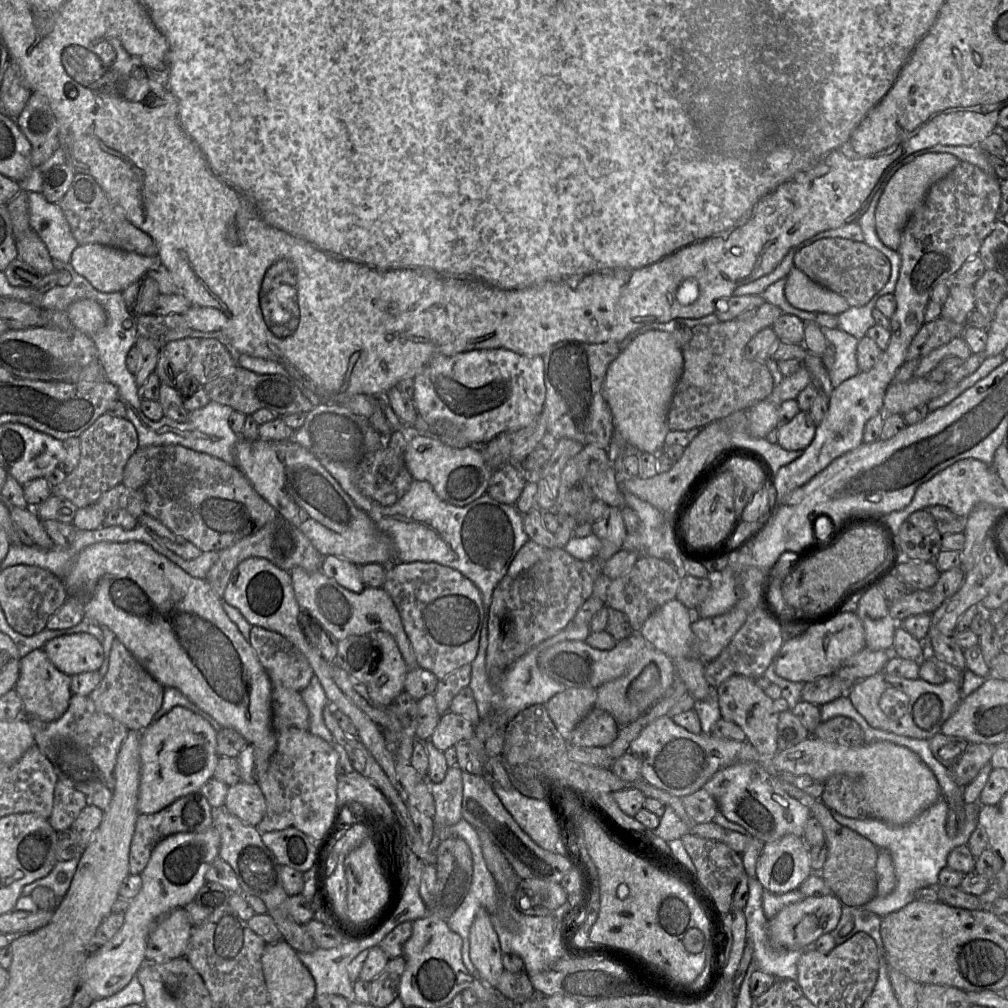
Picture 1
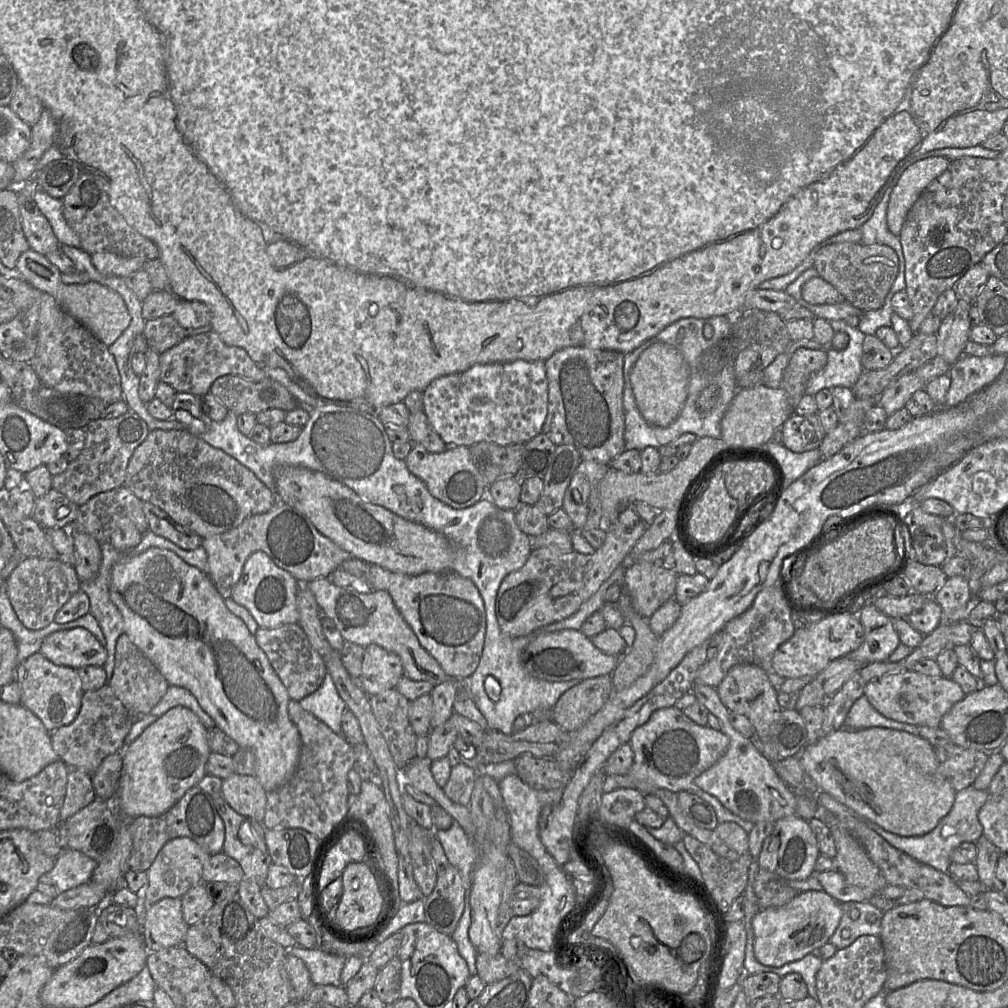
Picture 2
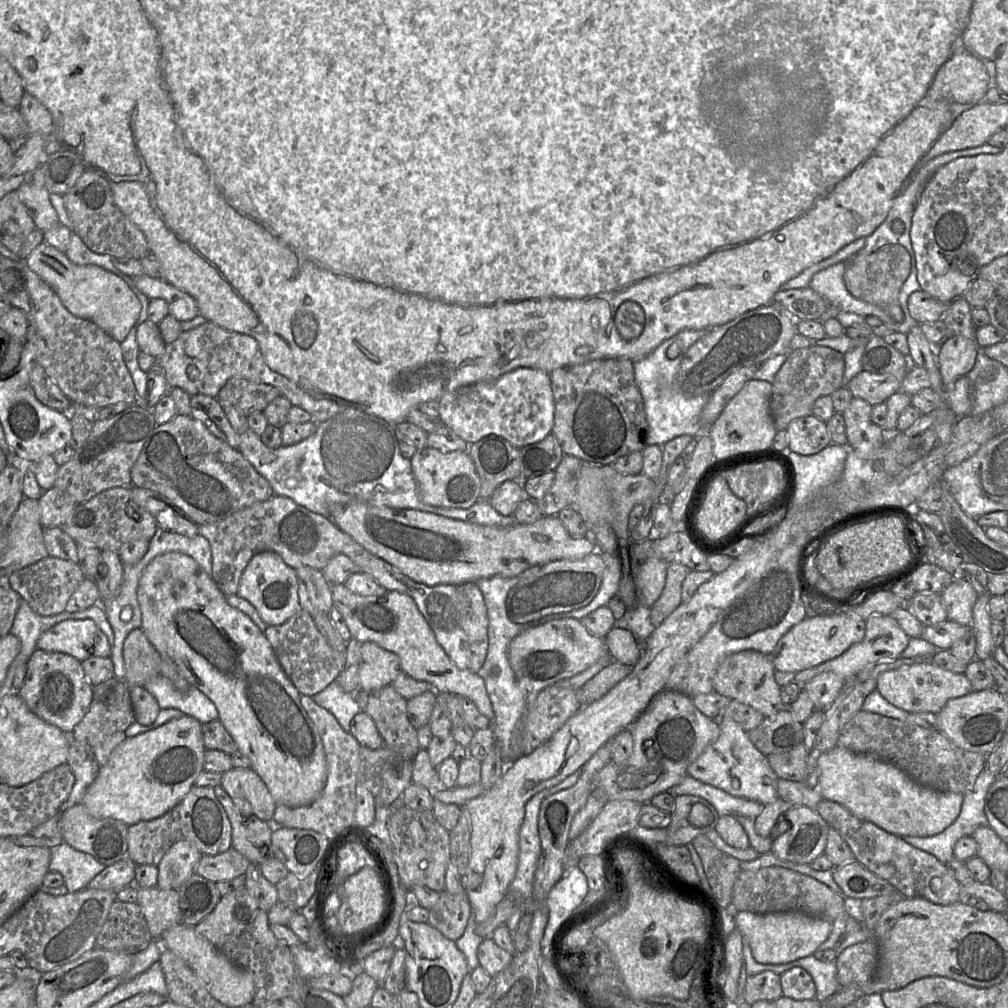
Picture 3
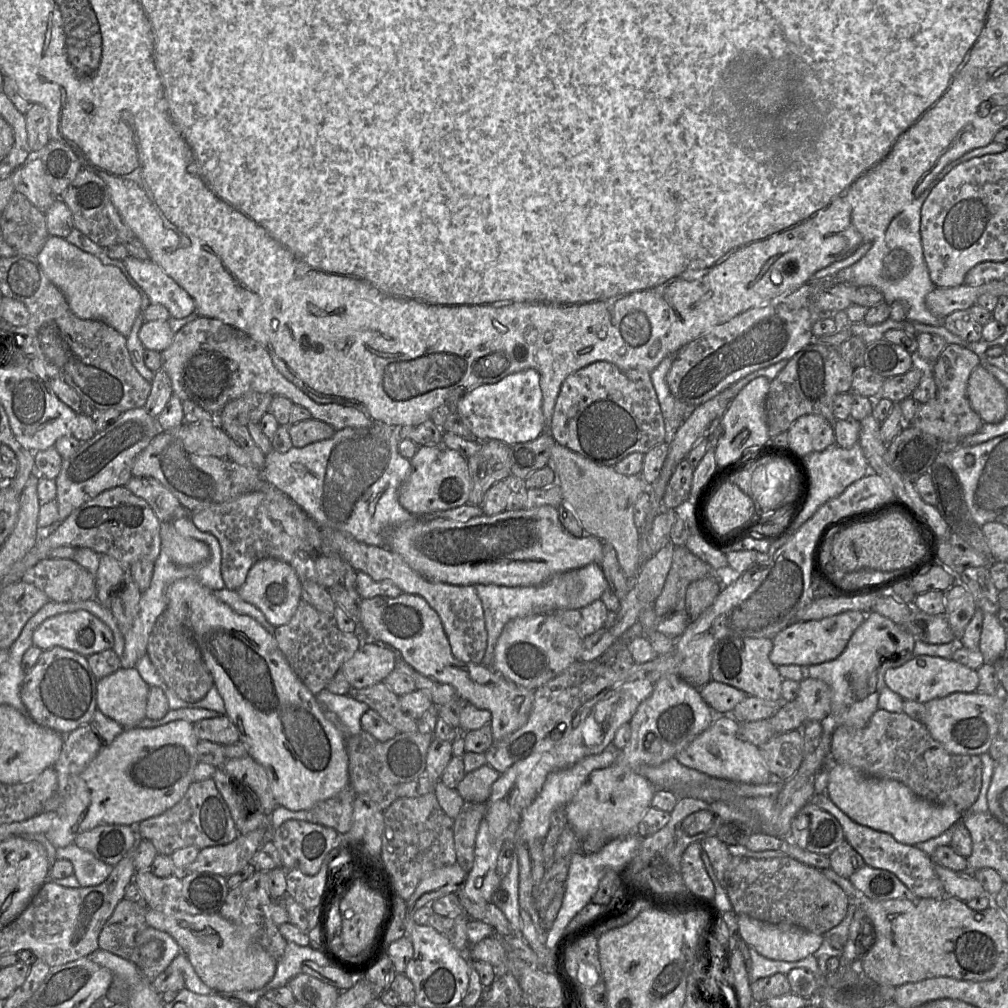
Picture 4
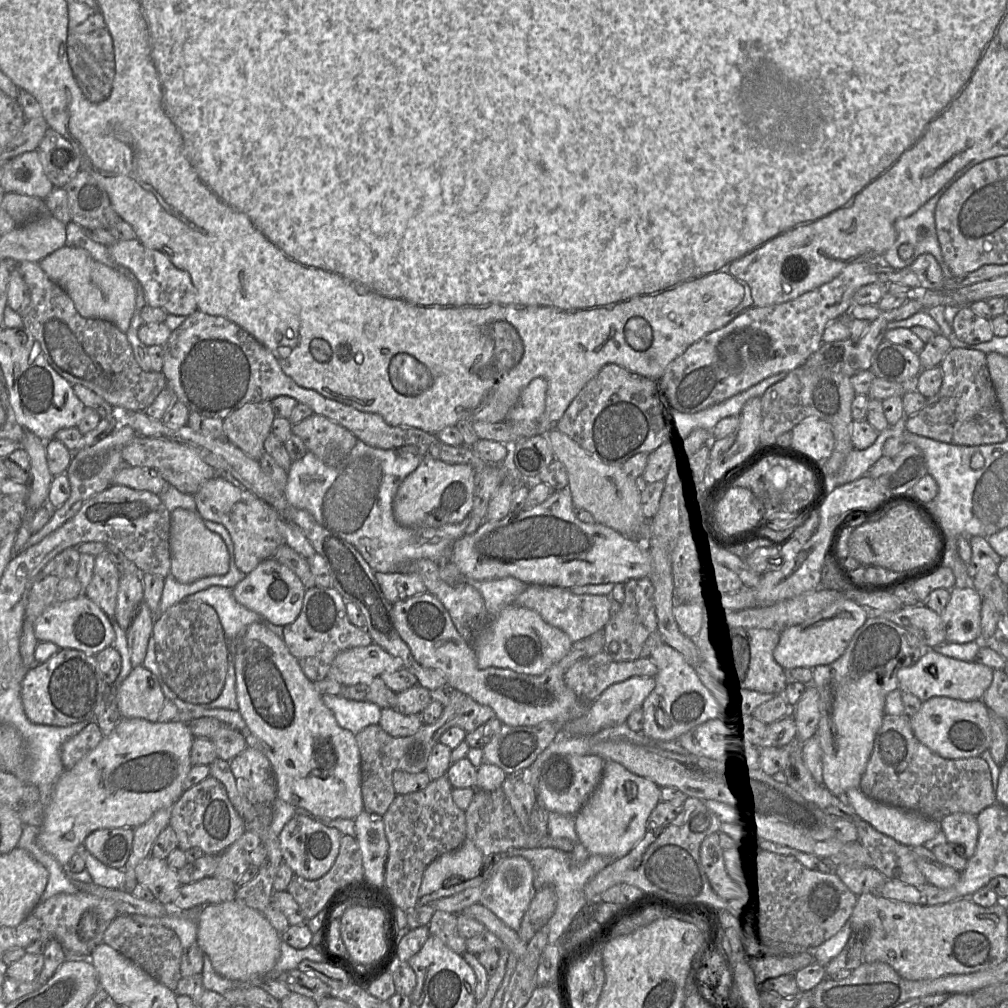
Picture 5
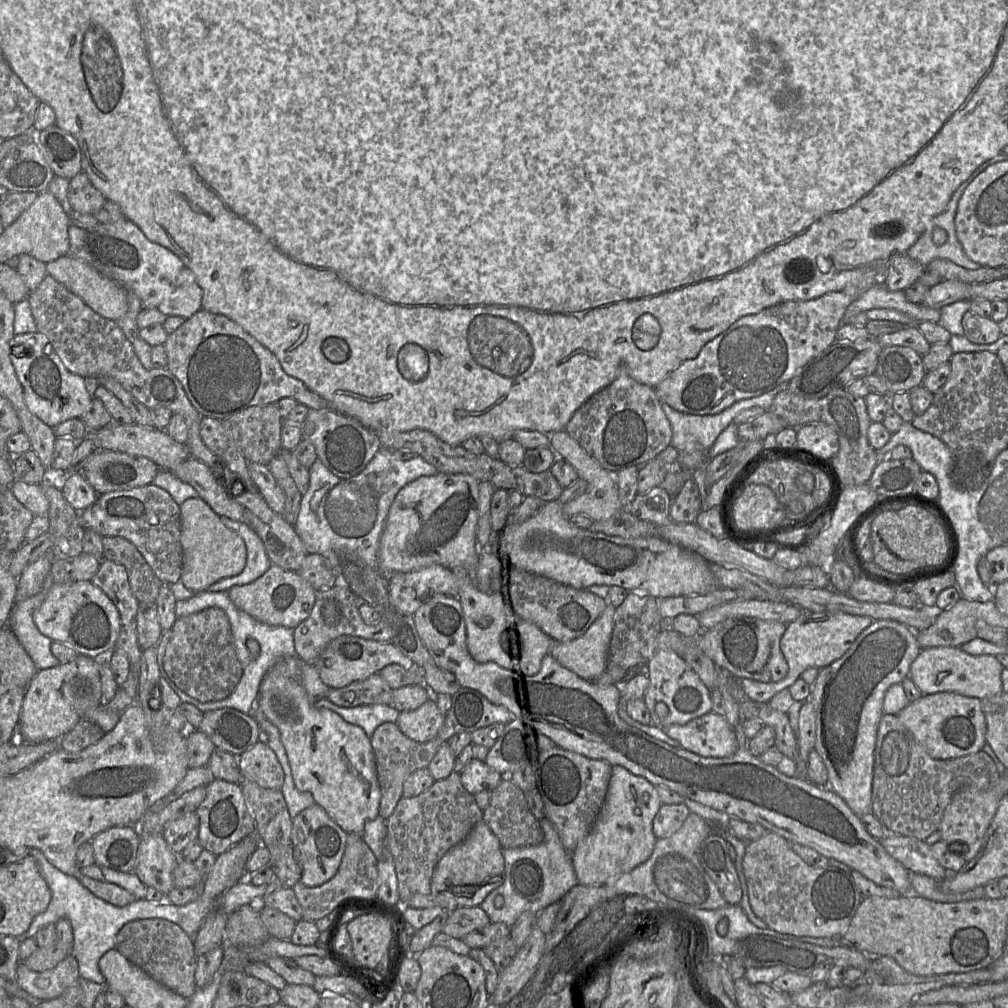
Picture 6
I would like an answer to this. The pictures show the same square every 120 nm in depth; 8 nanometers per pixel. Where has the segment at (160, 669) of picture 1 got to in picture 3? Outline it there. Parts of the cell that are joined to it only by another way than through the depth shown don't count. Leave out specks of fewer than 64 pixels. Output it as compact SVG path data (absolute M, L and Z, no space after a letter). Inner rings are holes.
M170 552L156 556L144 569L137 600L144 632L161 656L174 662L186 680L216 706L218 720L246 755L251 768L266 784L276 805L302 807L321 794L327 779L327 763L317 727L301 705L301 694L285 674L273 648L258 626L230 606L213 579L190 557Z

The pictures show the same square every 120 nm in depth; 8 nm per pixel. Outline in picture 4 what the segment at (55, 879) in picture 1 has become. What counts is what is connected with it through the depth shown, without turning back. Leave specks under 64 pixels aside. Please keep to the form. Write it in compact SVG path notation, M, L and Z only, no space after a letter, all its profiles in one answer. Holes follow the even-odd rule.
M75 844L57 848L56 858L57 860L67 859L73 864L73 875L77 878L80 887L101 884L108 878L114 868Z

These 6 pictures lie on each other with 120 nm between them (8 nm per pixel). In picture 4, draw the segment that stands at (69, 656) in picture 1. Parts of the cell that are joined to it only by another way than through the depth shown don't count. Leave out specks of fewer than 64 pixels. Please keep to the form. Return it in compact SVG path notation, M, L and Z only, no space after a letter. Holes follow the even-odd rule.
M85 610L65 612L44 620L33 633L33 645L44 650L61 647L83 656L90 656L103 650L112 649L113 634L99 618Z

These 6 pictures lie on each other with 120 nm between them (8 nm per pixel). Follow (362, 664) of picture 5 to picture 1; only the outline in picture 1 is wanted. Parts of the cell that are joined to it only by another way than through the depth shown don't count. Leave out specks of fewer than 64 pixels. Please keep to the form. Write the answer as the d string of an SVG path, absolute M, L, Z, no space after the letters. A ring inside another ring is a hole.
M378 630L368 635L375 650L375 666L367 683L368 695L374 703L387 708L404 691L409 668L390 633Z

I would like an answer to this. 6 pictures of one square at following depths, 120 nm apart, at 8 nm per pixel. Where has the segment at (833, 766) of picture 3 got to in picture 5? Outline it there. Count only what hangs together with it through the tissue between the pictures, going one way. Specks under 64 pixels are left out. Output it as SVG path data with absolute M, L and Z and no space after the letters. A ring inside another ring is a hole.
M860 788L847 790L843 798L863 821L908 847L923 845L941 832L938 821L872 800Z

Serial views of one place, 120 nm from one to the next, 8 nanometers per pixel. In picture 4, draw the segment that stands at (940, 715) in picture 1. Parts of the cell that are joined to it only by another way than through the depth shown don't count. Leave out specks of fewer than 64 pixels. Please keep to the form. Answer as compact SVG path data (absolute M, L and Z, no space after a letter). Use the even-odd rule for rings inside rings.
M922 655L912 658L903 665L888 669L884 674L884 682L903 700L912 700L925 704L936 698L944 698L952 693L975 692L979 684L976 670L968 668L951 659Z

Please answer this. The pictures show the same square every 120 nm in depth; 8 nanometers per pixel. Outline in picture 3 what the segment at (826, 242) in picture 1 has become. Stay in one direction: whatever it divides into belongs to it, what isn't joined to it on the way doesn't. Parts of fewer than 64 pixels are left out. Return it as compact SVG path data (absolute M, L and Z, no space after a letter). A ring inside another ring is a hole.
M889 244L868 255L855 254L848 260L844 283L853 297L879 306L894 321L902 322L903 311L899 305L898 295L910 270L911 257L907 249L899 244Z

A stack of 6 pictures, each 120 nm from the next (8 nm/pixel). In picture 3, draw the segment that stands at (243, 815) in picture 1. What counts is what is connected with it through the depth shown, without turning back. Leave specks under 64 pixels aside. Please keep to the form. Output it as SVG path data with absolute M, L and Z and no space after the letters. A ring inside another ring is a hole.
M235 768L221 775L221 786L231 797L235 806L244 814L255 815L263 821L270 821L276 808L276 804L263 780L250 768Z

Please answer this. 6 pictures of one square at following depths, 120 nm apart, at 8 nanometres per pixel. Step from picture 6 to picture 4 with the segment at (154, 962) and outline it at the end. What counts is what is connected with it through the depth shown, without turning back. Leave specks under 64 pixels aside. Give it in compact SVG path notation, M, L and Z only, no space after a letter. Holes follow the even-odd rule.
M122 899L100 932L99 949L129 960L140 969L158 960L163 952L161 941L138 942L142 932L148 928L146 908L144 903Z

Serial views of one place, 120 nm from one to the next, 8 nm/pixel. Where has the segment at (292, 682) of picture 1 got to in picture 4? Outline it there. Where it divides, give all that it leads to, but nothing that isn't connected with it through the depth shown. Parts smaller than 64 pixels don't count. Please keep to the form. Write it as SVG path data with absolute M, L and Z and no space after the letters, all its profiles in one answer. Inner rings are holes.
M300 600L290 621L287 624L275 627L272 635L292 670L314 695L326 687L327 683L340 670L343 663L350 659L362 644L360 637L355 633L340 631L333 616L316 610L303 600Z

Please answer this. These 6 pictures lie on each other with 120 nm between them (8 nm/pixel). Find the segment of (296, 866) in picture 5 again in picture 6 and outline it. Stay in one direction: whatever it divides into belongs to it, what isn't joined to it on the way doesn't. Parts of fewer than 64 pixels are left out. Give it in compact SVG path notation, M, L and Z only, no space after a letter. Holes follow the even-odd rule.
M319 805L301 811L292 819L291 844L294 858L301 869L300 881L308 887L318 887L337 872L346 846L346 833Z

